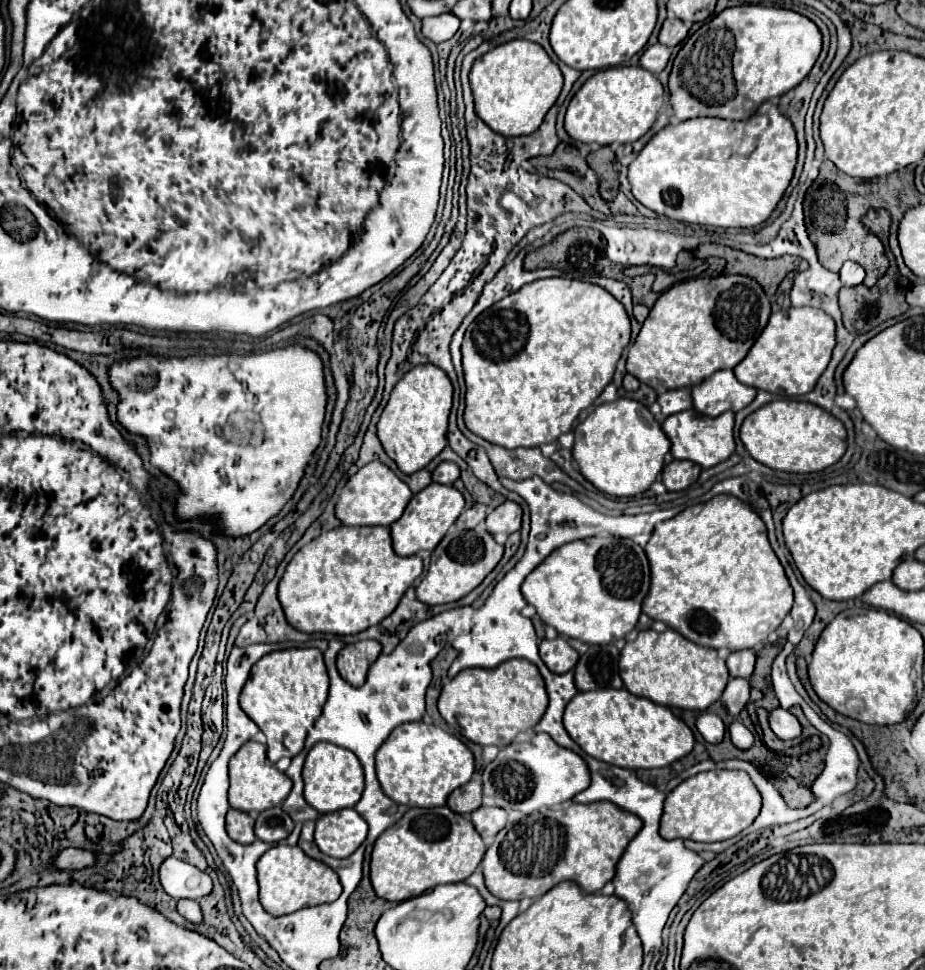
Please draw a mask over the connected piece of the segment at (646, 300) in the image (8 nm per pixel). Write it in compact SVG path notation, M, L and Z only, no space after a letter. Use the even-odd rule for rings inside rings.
M643 274L643 276L637 276L633 280L633 302L635 304L645 304L645 306L653 306L655 300L657 300L657 294L651 290L651 284L653 284L655 276L653 274Z

